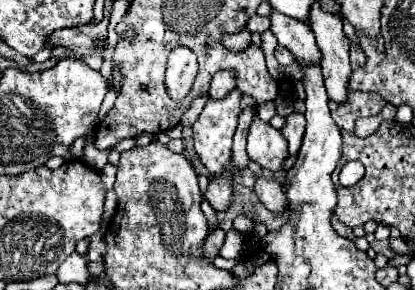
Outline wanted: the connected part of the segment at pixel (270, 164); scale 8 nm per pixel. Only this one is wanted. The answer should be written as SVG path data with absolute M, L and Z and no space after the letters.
M254 118L248 132L248 156L264 170L282 172L284 160L288 158L288 142L280 130Z

